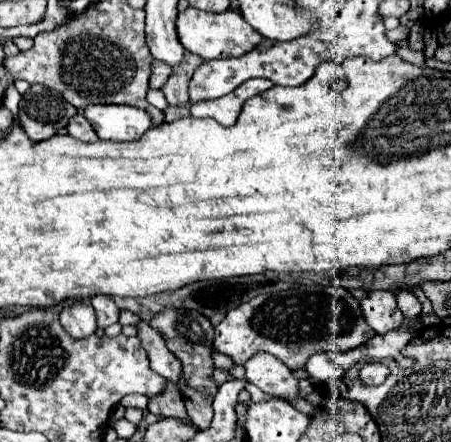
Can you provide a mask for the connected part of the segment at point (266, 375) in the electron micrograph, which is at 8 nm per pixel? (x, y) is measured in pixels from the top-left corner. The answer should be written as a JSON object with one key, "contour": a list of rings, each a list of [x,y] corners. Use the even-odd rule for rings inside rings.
{"contour":[[[269,353],[251,357],[245,363],[245,371],[247,381],[265,393],[281,395],[285,399],[293,399],[297,395],[297,379],[291,375],[291,369],[285,369],[285,365]]]}

